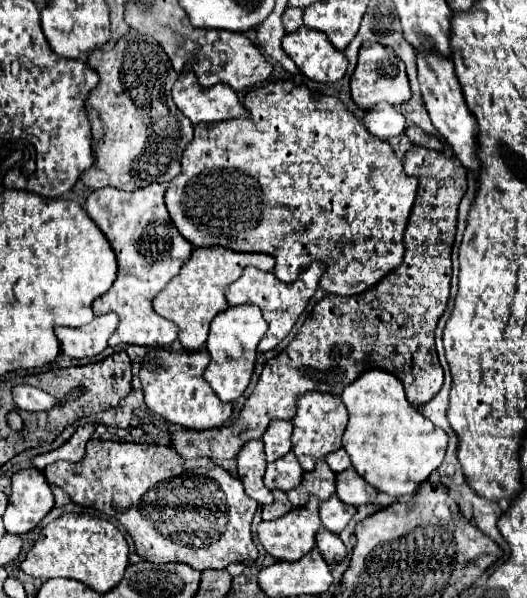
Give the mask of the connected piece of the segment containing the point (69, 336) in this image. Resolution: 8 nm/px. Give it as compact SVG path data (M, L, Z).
M117 314L95 316L93 322L81 328L55 328L61 342L61 354L67 358L93 358L107 348L109 336L117 328Z

